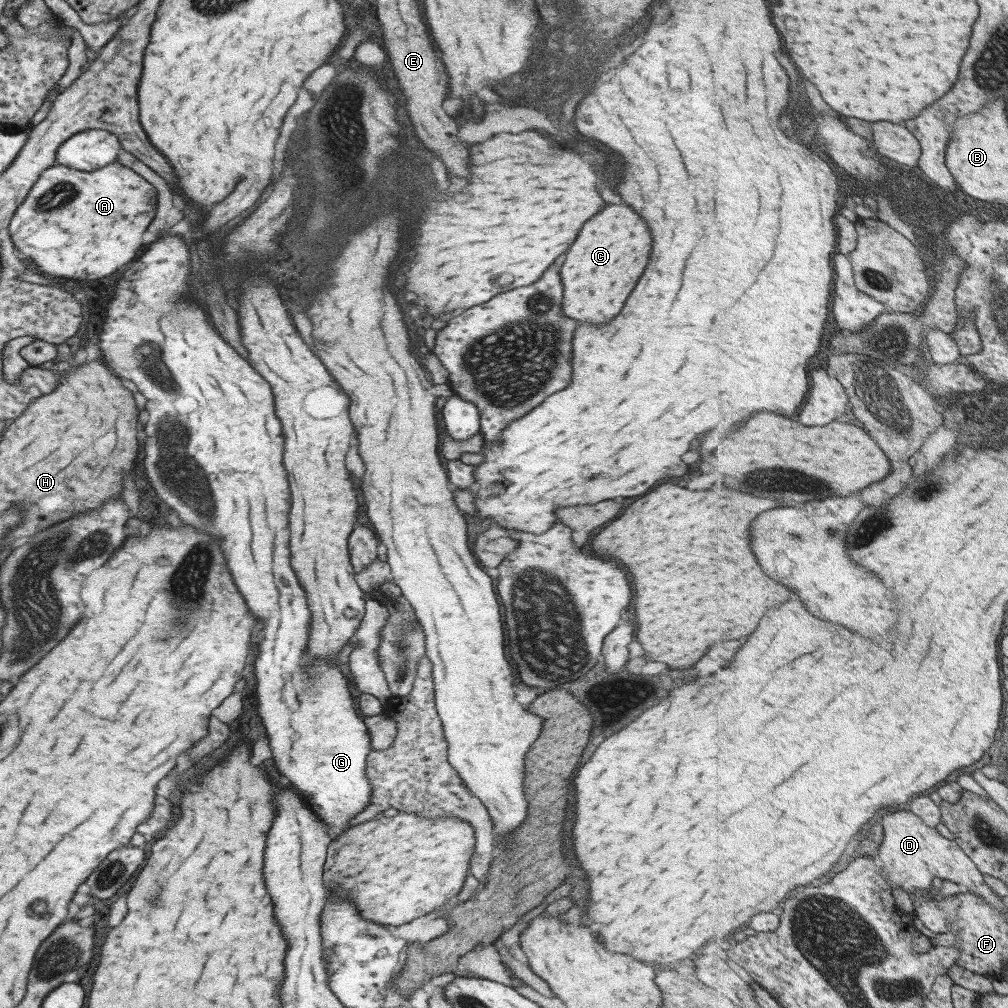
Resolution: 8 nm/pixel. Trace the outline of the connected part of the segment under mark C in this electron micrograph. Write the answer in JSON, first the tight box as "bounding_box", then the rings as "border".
{"bounding_box":[561,206,651,324],"border":[[[605,206],[583,224],[561,264],[561,310],[579,324],[607,324],[620,310],[649,260],[651,236],[631,208]]]}

